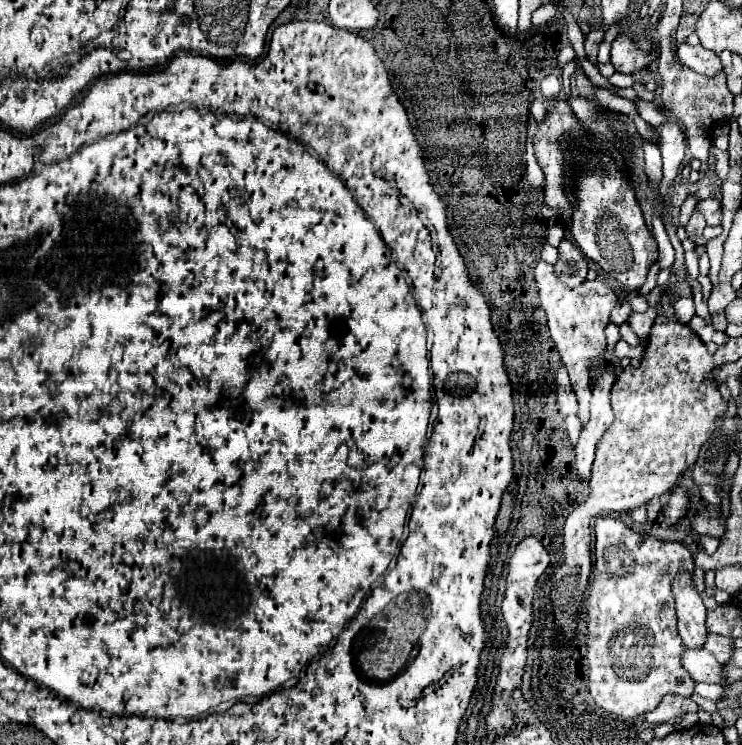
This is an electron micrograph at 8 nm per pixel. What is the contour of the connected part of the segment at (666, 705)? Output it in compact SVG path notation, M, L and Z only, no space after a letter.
M670 694L662 700L662 704L644 714L644 720L648 724L661 724L664 722L670 722L670 720L680 720L682 718L682 712L698 712L698 706L694 700L690 698L682 698L682 696L676 696L676 694Z

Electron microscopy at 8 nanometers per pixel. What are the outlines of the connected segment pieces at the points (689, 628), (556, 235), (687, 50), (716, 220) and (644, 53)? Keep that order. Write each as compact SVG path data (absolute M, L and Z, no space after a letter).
M680 572L674 578L674 598L678 612L678 632L684 646L702 648L706 642L706 608L692 586L692 574Z
M556 224L548 227L546 234L546 243L558 247L561 240L564 238L564 227Z
M678 44L678 56L684 66L696 70L698 74L712 76L722 72L722 64L718 54L712 50L706 50L702 46L690 46L690 44Z
M708 198L698 202L696 210L700 210L708 222L708 226L720 226L722 222L722 208L720 208L720 200L716 198Z
M620 34L612 42L612 64L622 74L638 72L646 66L650 66L658 58L658 50L640 50L634 40L626 38L626 34Z

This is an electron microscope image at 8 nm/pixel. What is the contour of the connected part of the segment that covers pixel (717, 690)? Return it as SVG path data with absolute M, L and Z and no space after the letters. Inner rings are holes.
M696 684L696 694L704 696L706 700L712 700L712 702L720 702L726 698L724 688L718 684Z

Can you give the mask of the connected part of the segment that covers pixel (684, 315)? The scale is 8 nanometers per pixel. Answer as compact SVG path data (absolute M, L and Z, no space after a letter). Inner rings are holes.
M679 298L675 302L674 308L676 316L680 318L680 322L690 322L692 316L696 314L696 310L694 310L694 300L692 298Z

